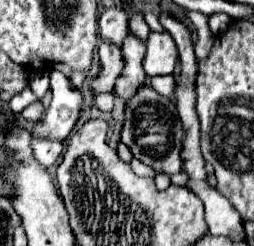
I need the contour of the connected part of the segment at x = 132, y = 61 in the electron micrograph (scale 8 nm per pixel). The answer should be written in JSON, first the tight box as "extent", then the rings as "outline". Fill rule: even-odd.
{"extent":[115,33,147,101],"outline":[[[129,33],[121,45],[121,53],[123,53],[123,69],[115,83],[115,95],[127,101],[133,97],[133,91],[137,91],[137,87],[147,81],[147,75],[143,69],[145,43],[137,39],[133,33]]]}

